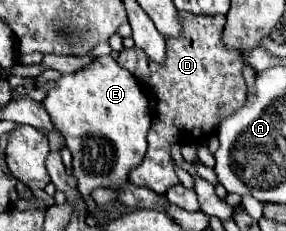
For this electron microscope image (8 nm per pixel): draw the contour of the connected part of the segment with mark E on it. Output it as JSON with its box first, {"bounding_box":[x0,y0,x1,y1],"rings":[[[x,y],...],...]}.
{"bounding_box":[44,56,152,198],"rings":[[[112,56],[96,58],[80,72],[64,74],[60,80],[56,80],[56,88],[52,88],[44,98],[44,106],[52,124],[64,136],[66,146],[72,152],[72,174],[76,176],[76,188],[84,198],[88,198],[94,188],[116,188],[118,184],[126,182],[128,172],[142,162],[146,154],[146,134],[152,122],[148,100],[136,78],[126,68],[118,66]]]}

